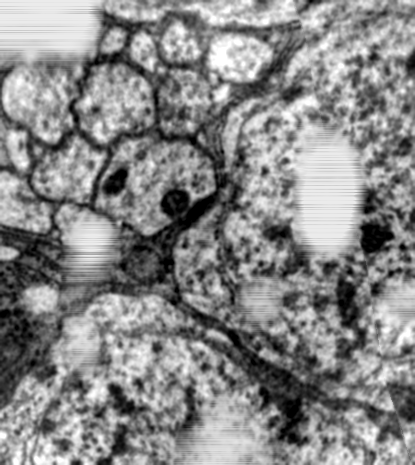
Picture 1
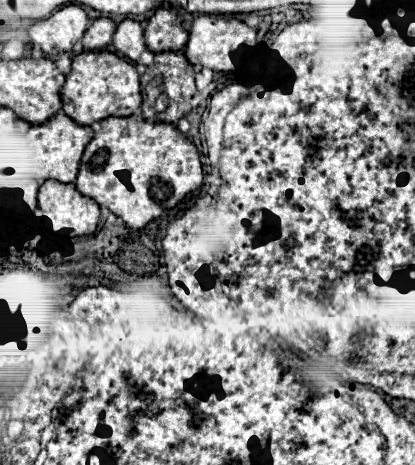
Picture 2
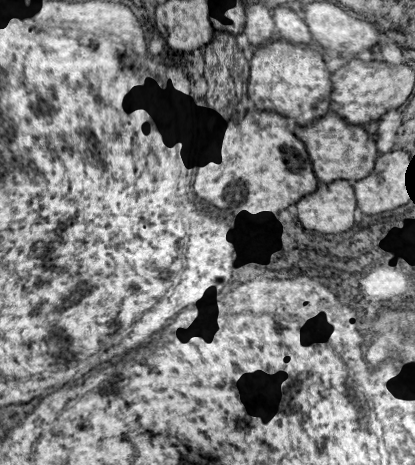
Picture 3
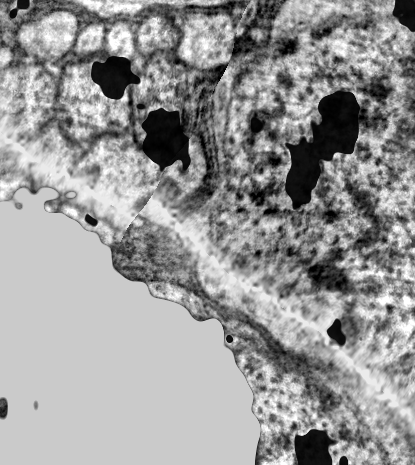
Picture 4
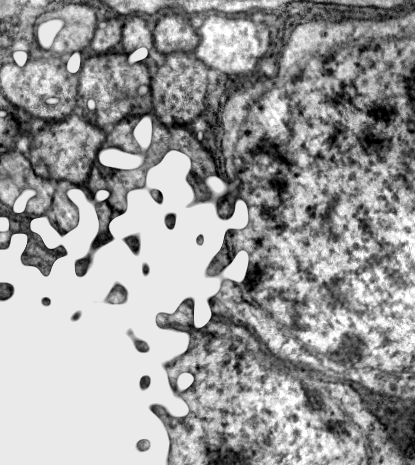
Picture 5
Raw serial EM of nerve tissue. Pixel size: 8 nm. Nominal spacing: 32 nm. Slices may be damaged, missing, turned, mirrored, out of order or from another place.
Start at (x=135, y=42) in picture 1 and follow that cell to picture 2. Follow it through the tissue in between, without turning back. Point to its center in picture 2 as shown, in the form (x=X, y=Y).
(x=128, y=39)

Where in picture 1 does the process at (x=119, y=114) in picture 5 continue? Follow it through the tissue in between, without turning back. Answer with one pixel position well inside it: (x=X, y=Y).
(x=117, y=99)

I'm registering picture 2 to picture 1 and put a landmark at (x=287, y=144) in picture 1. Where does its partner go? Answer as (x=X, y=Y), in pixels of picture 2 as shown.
(x=273, y=136)

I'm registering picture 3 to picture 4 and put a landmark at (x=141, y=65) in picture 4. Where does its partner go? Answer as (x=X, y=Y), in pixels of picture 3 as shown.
(x=241, y=45)

